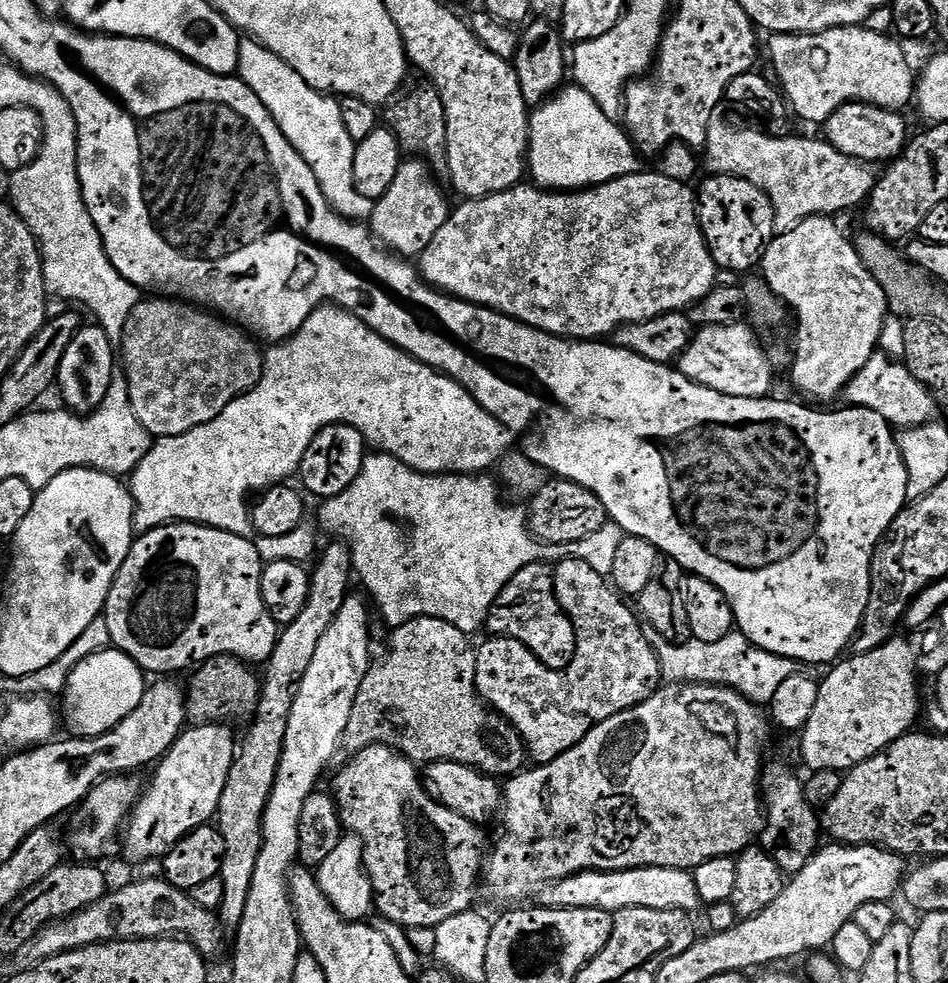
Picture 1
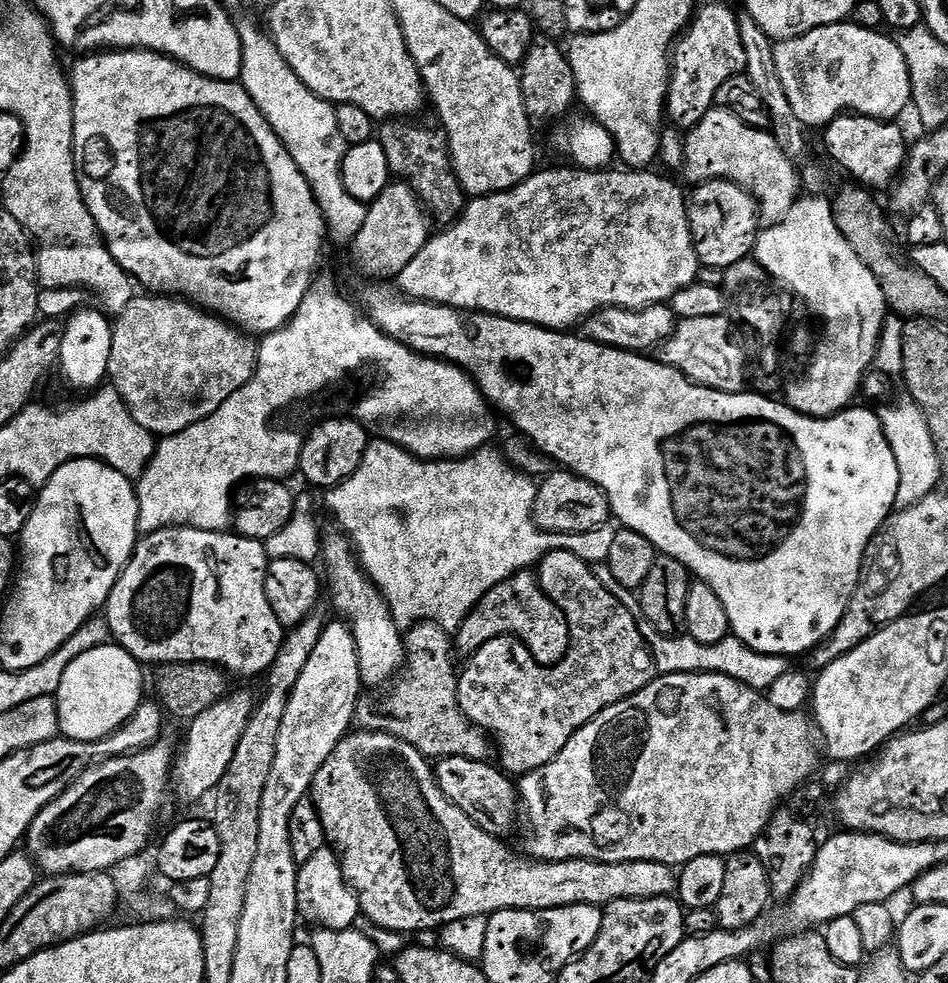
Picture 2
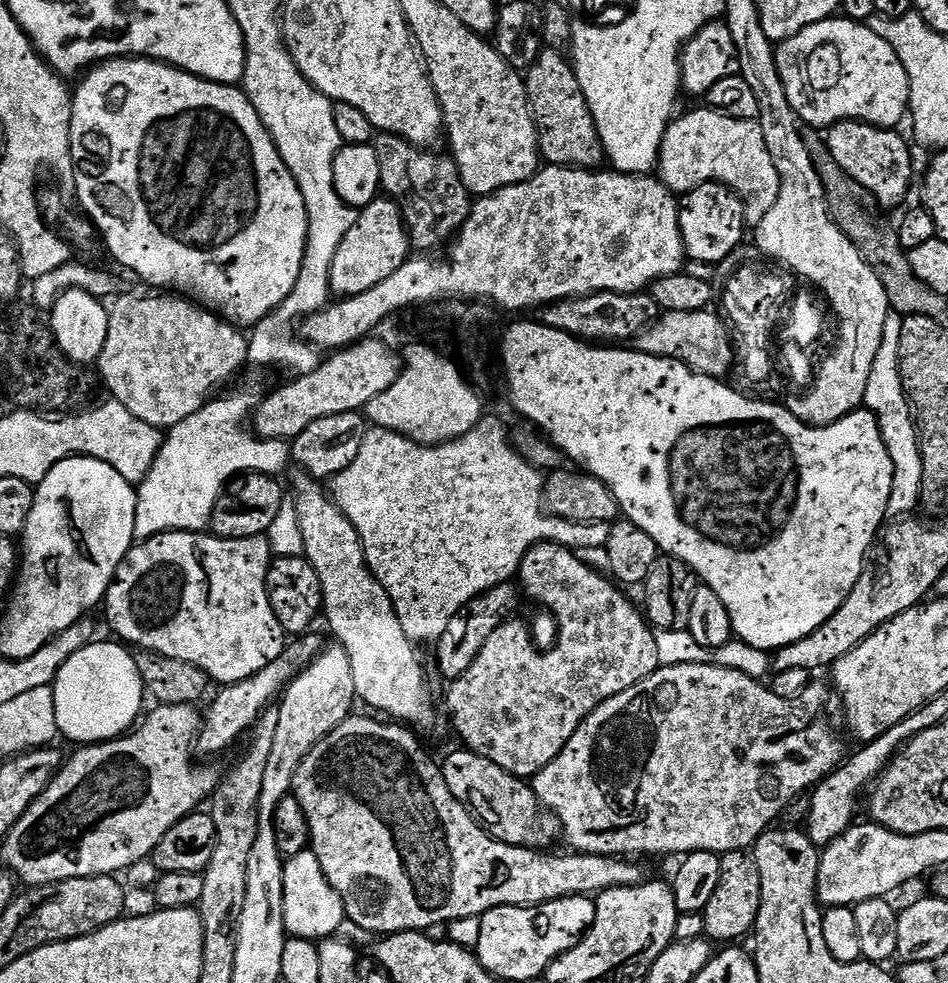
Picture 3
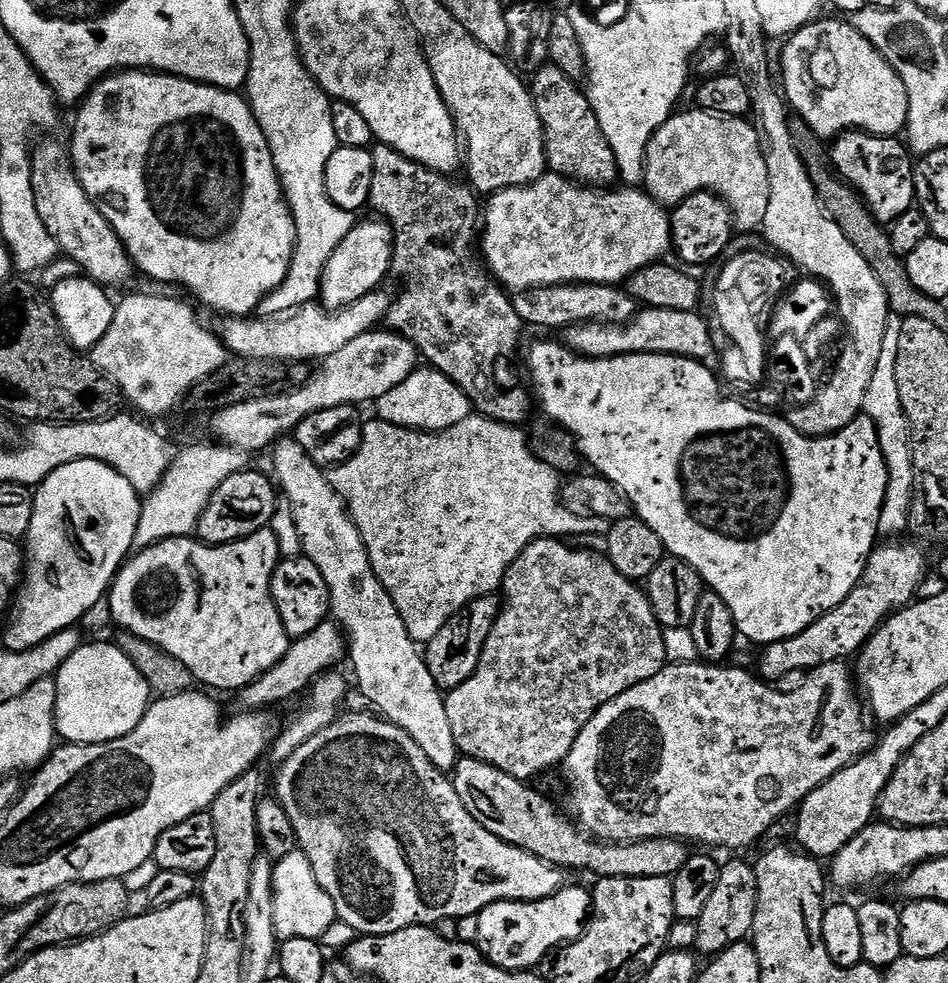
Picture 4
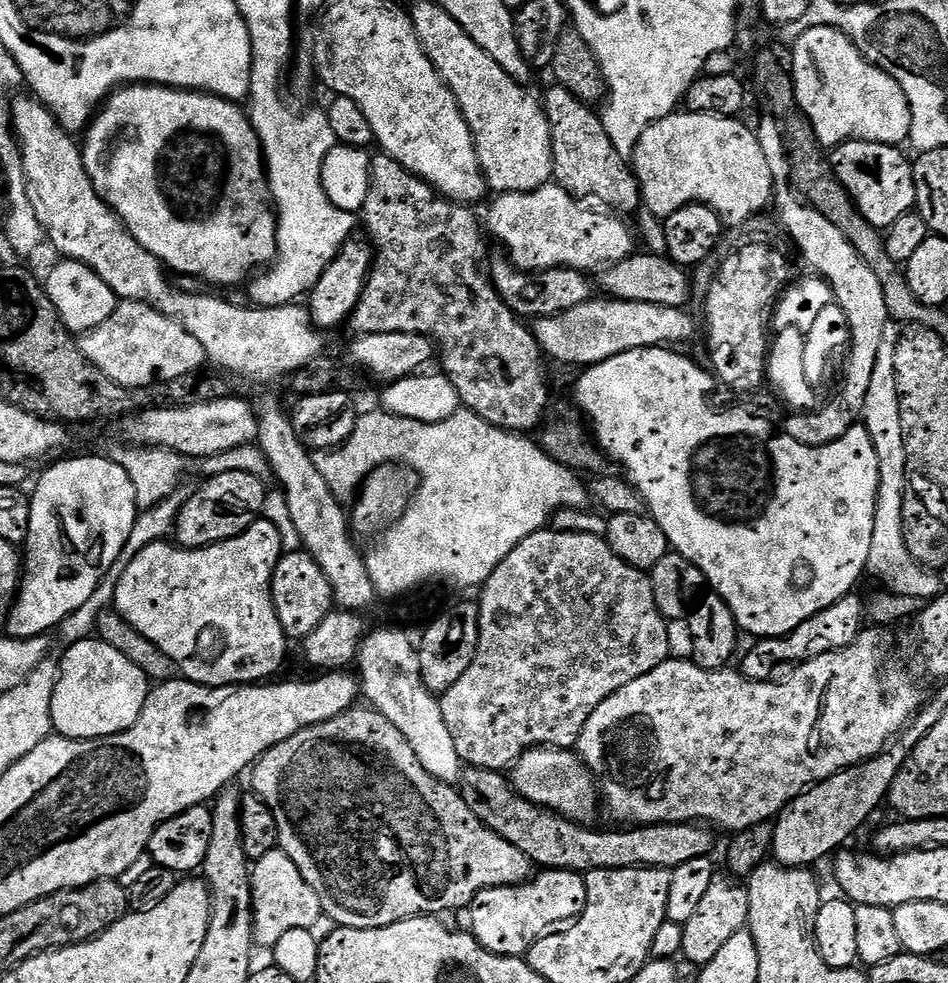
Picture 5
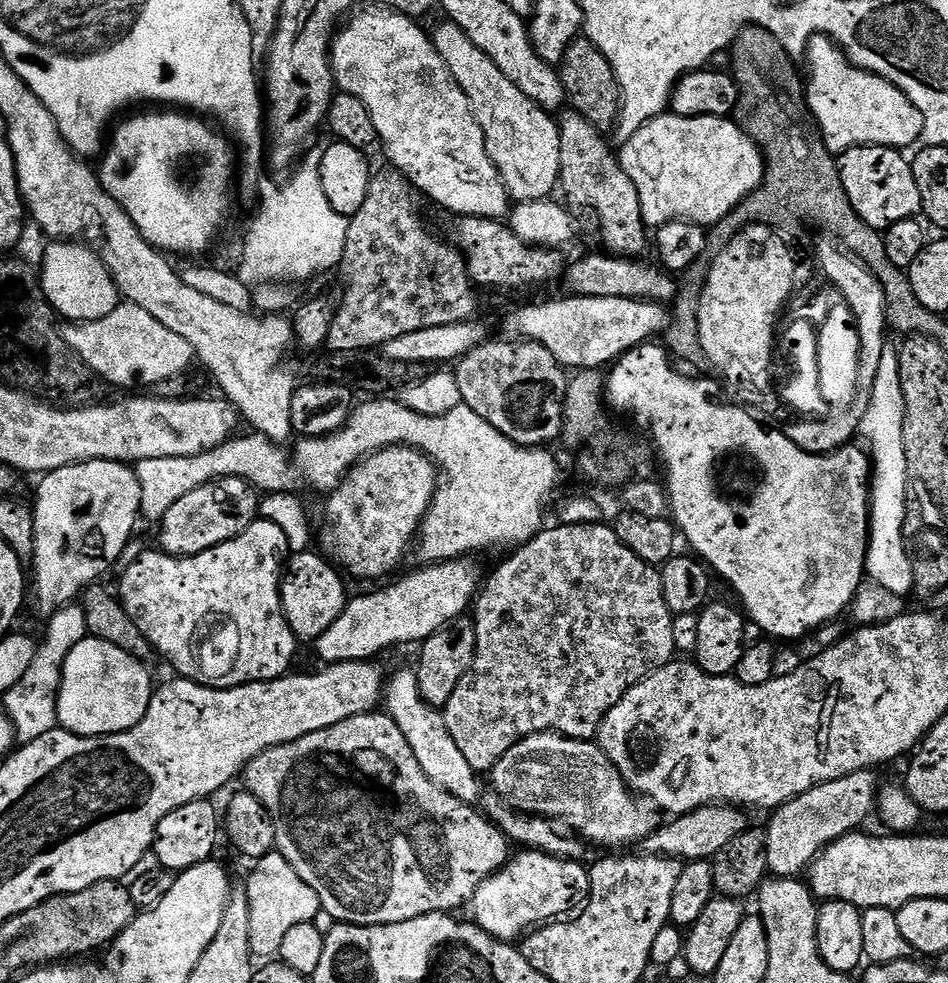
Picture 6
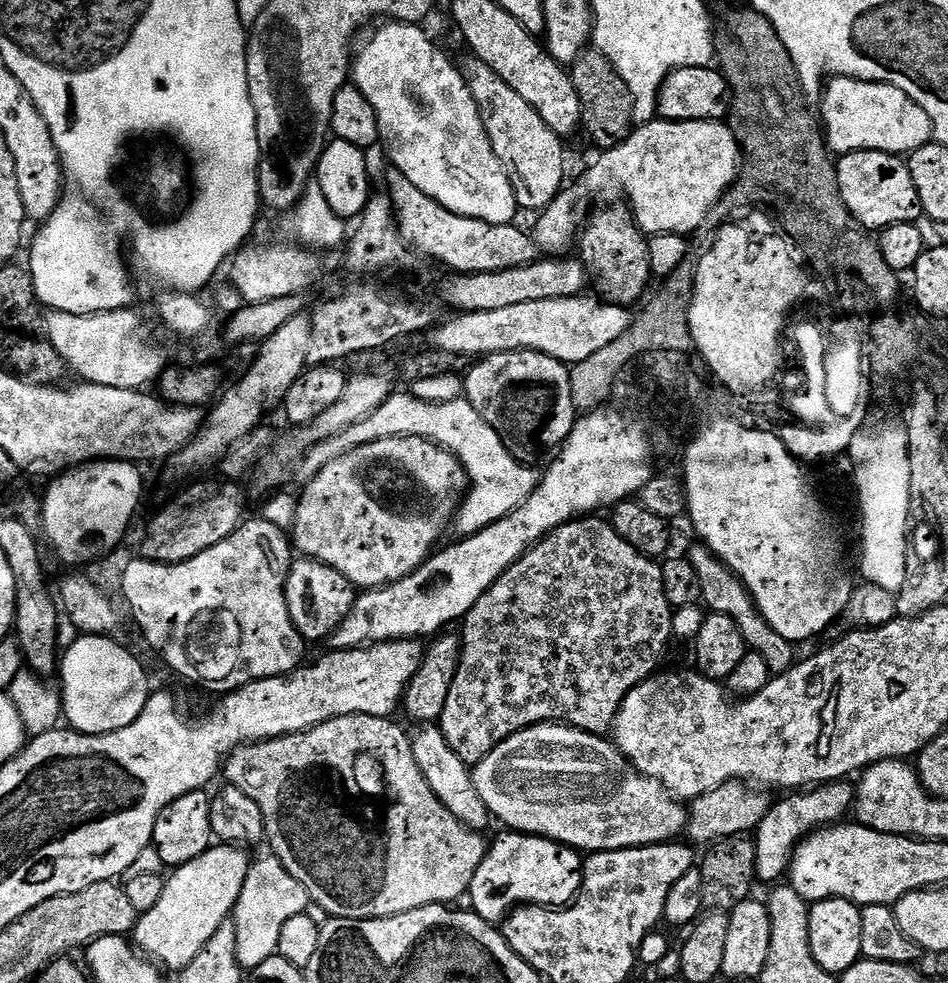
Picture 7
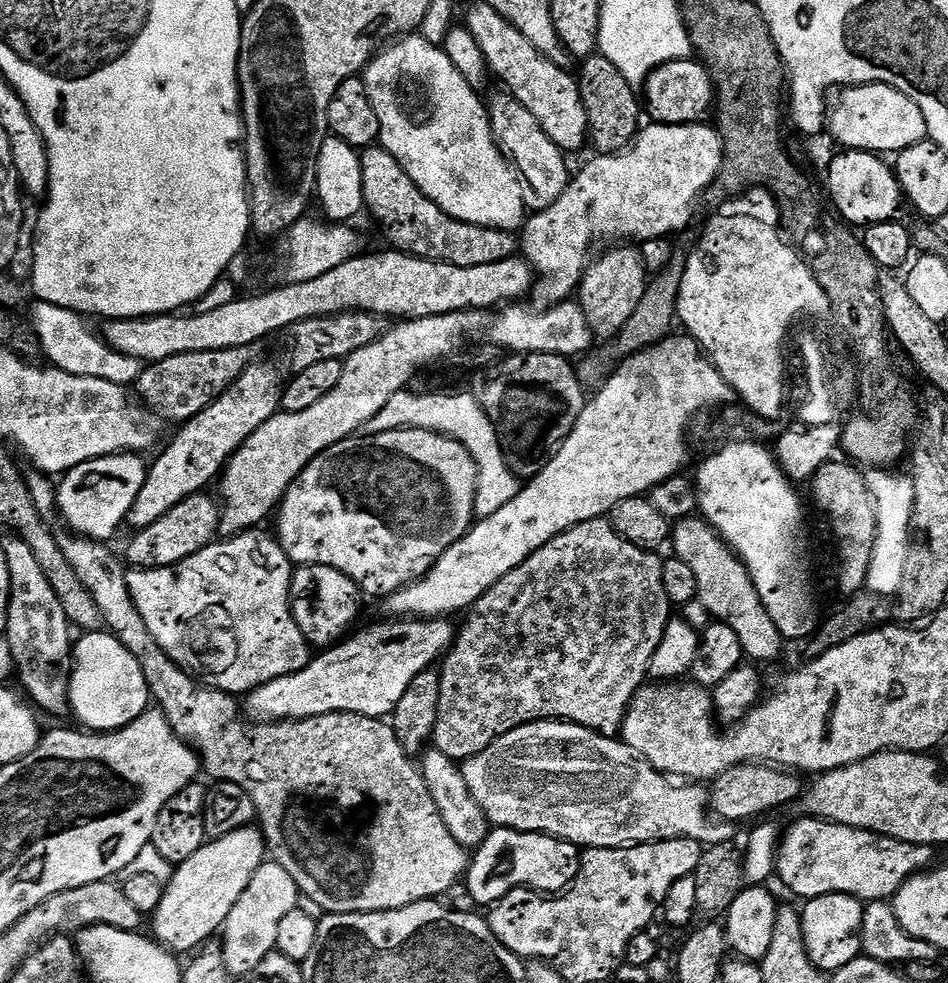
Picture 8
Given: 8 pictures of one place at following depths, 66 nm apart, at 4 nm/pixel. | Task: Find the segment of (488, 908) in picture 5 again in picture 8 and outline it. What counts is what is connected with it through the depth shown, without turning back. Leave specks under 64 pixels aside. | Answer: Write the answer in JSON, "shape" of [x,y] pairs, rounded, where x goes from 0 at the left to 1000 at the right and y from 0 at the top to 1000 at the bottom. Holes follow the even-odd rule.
{"shape":[[[520,841],[511,858],[501,864],[492,888],[492,900],[502,910],[503,918],[512,922],[526,920],[527,915],[543,903],[560,903],[571,909],[594,908],[600,901],[607,900],[613,874],[613,860],[577,850],[574,846]]]}

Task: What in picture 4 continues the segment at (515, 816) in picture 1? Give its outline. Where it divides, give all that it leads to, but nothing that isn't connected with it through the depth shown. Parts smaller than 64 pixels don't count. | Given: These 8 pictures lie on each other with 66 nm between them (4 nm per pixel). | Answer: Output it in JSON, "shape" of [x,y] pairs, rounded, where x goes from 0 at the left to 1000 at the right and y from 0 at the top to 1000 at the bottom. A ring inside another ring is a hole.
{"shape":[[[885,671],[868,675],[852,685],[850,694],[842,702],[822,704],[813,695],[799,690],[794,685],[793,689],[785,680],[764,680],[768,678],[756,678],[751,673],[706,674],[694,686],[690,686],[690,690],[652,706],[652,710],[632,720],[610,747],[593,778],[594,784],[599,784],[599,798],[603,801],[602,825],[607,833],[621,850],[648,859],[661,859],[664,855],[703,852],[729,857],[731,860],[752,859],[755,863],[789,863],[796,855],[797,858],[805,856],[812,842],[831,826],[836,825],[858,804],[867,800],[867,796],[884,787],[884,783],[895,777],[906,773],[925,757],[925,747],[920,746],[911,733],[914,720],[905,707],[904,697],[902,700],[895,689],[895,678]]]}

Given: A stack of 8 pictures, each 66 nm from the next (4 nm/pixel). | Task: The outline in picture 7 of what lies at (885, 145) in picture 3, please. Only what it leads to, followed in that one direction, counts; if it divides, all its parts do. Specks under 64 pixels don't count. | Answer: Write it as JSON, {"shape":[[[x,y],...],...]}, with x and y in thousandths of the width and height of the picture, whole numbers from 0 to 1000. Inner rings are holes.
{"shape":[[[891,155],[881,164],[886,200],[900,224],[917,234],[931,234],[944,228],[966,228],[975,220],[968,193],[957,166],[948,158],[939,155]]]}

